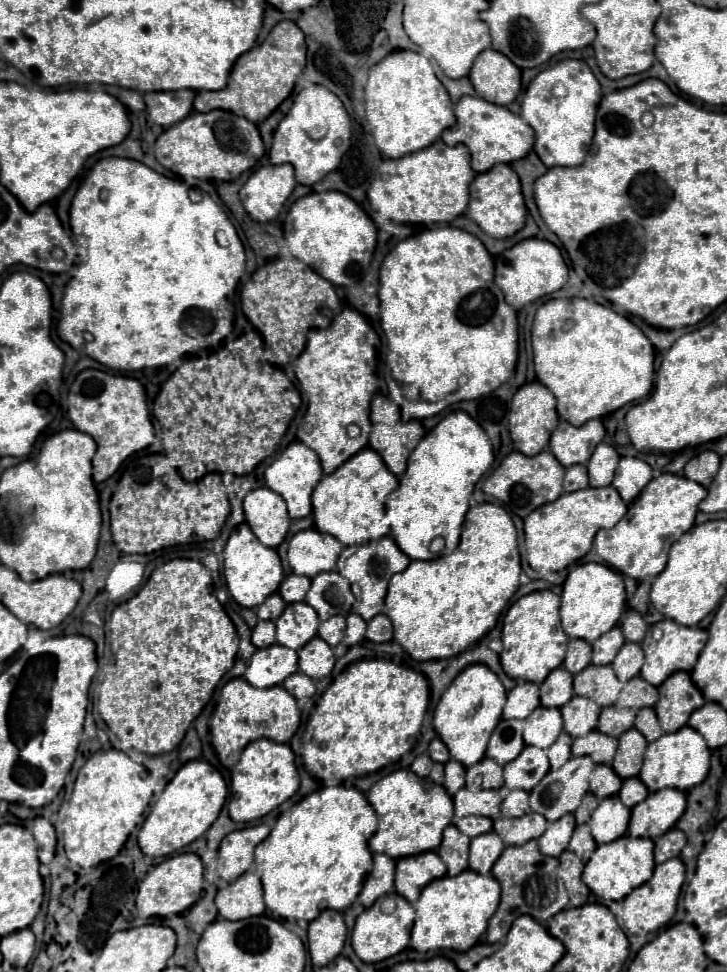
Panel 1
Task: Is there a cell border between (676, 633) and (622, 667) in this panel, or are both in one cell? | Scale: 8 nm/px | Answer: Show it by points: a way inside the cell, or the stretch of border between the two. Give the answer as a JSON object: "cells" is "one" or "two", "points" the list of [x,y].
{"cells":"two","points":[[640,675],[640,670],[642,669],[642,666],[645,662],[645,654],[642,650],[641,643]]}

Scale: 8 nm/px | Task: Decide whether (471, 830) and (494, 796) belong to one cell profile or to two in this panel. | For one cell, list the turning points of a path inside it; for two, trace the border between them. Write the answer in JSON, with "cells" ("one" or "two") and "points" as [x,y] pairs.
{"cells":"two","points":[[455,817],[458,817],[460,819],[464,816],[476,815],[485,816],[487,819],[492,819],[493,821]]}

